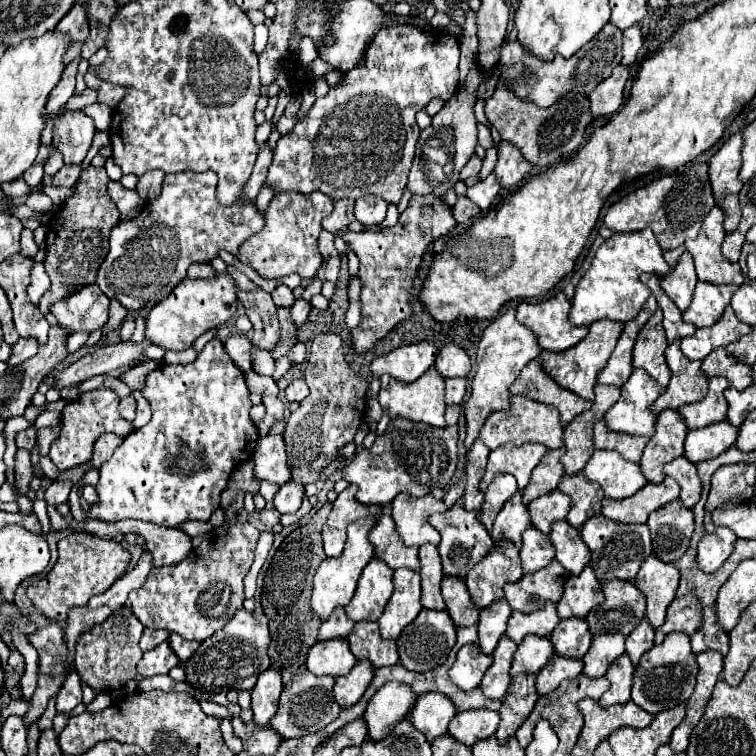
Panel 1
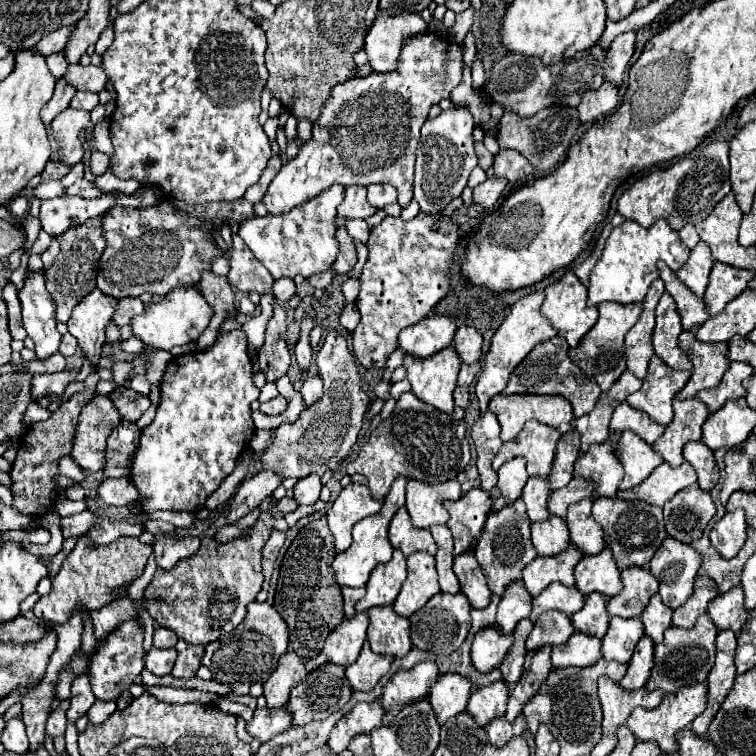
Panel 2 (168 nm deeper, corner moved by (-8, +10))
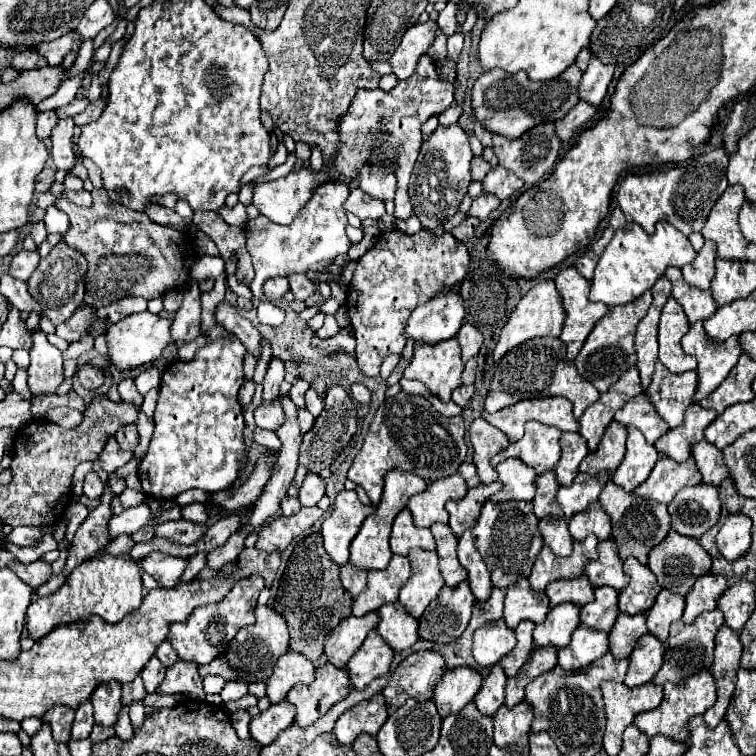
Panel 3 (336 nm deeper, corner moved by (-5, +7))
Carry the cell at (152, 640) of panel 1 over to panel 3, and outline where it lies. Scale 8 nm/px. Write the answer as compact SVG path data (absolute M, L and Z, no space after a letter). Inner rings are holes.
M163 641L163 643L157 647L155 657L157 657L165 667L169 667L169 665L173 665L173 663L177 661L177 653L173 651L173 645L171 645L169 641Z

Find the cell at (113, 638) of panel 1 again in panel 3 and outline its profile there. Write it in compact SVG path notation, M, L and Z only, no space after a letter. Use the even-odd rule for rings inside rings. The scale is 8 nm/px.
M101 683L91 695L91 703L95 709L95 723L111 727L121 709L121 683Z

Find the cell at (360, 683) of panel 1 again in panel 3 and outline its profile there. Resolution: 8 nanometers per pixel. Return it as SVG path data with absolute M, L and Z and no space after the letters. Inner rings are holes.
M369 631L363 645L357 649L357 653L347 663L351 685L357 691L363 691L369 685L369 681L389 671L391 661L393 661L391 647L381 639L377 631Z

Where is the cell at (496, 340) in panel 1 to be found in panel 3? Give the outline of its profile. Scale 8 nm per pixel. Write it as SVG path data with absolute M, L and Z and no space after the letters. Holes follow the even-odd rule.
M545 281L537 287L533 287L525 297L521 297L521 301L517 303L517 307L513 309L513 315L509 317L509 321L505 323L501 337L497 341L497 347L493 351L493 361L499 363L499 359L503 359L513 347L519 347L521 343L535 339L535 337L559 337L561 335L561 327L565 321L565 311L561 307L561 297L555 289L553 281Z

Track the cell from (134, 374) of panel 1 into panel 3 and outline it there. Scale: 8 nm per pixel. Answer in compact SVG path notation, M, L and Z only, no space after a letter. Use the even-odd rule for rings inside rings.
M109 437L107 443L105 443L105 447L103 447L103 451L101 451L101 455L99 455L99 465L101 465L103 471L113 473L115 469L123 467L123 465L129 463L131 459L133 459L133 453L123 453L123 451L119 449L117 441L115 441L113 437Z

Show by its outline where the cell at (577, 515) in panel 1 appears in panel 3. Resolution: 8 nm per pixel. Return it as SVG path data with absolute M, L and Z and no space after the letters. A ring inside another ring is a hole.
M611 423L605 429L605 435L597 447L597 451L589 453L581 465L579 471L587 475L599 475L607 471L609 475L615 475L617 467L621 465L621 459L625 457L625 439L627 439L627 429L621 423Z

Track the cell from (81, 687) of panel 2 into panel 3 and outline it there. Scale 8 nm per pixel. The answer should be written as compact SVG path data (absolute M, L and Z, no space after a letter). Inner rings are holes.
M89 701L81 703L81 707L77 707L75 711L75 721L71 727L71 739L87 739L91 729L93 729L93 707Z

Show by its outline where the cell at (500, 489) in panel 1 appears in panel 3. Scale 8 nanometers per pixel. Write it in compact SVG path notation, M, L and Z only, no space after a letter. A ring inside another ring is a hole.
M507 459L501 461L497 467L499 473L499 481L503 483L503 489L499 493L495 493L491 497L493 503L501 503L501 501L531 501L535 495L535 471L531 467L527 467L523 461L519 459Z

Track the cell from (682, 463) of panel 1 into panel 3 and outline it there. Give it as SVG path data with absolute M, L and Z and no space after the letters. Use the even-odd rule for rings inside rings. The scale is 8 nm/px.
M699 441L693 445L691 457L695 459L697 469L703 475L703 483L719 487L725 481L727 467L723 463L723 453L715 445L711 445L707 441Z

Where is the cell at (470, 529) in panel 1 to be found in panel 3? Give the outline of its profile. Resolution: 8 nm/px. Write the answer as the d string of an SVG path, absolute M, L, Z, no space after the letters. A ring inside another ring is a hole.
M501 481L489 483L489 485L477 485L467 491L467 495L461 501L449 501L447 513L449 513L449 527L455 533L455 537L461 537L463 531L469 531L481 513L481 507L485 501L501 489Z

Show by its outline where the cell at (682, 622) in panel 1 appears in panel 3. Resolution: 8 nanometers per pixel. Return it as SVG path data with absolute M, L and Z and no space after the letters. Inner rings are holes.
M703 575L693 585L693 591L685 597L685 611L683 611L683 623L693 623L703 611L715 609L717 597L727 589L727 579L723 575Z

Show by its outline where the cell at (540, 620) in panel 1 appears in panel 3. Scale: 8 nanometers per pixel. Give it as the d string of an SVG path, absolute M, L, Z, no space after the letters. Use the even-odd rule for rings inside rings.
M577 577L571 581L553 581L545 589L545 595L549 597L551 607L557 607L561 603L573 603L583 607L593 599L593 587L585 577Z

